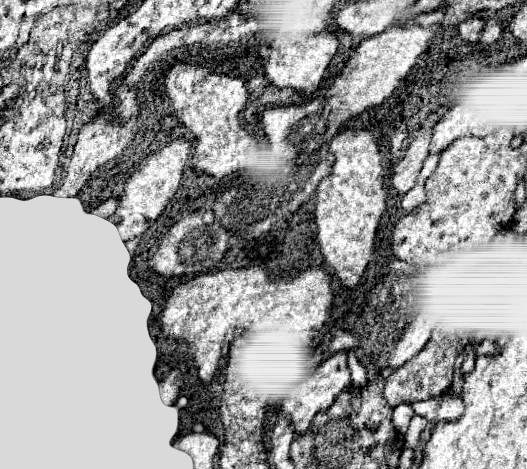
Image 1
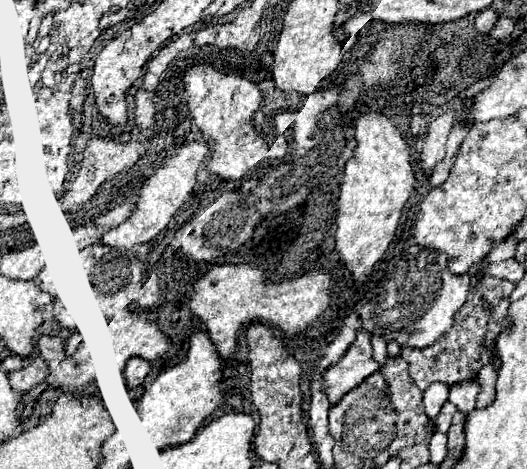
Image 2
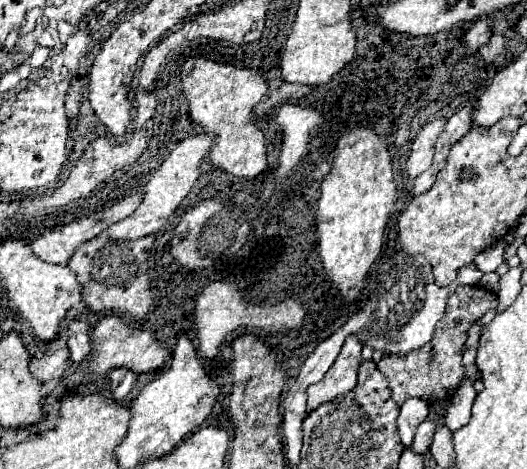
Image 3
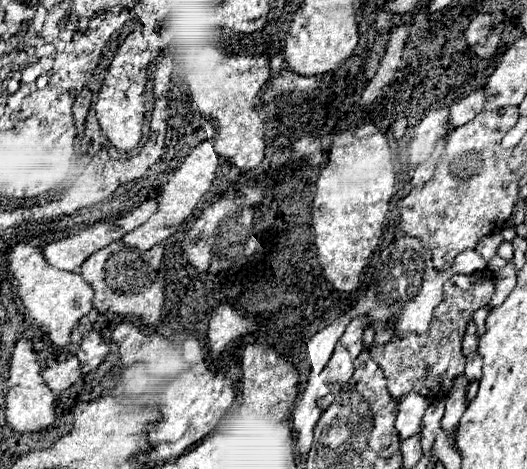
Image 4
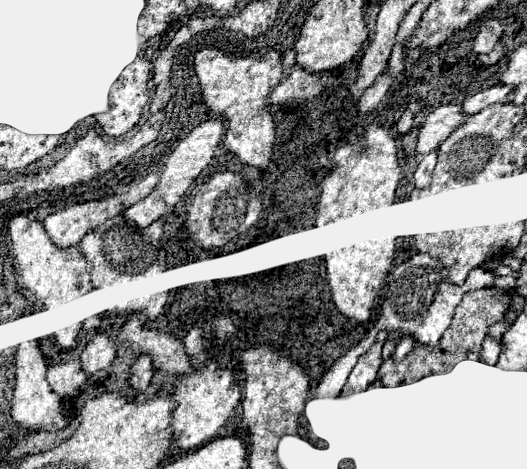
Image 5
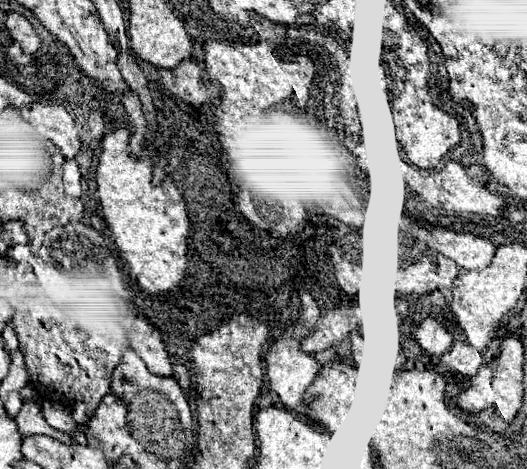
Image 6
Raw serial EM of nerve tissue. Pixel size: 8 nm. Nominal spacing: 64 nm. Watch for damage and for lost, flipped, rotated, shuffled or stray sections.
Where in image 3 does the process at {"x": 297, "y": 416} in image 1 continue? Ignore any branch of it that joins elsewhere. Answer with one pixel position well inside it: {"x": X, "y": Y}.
{"x": 342, "y": 378}

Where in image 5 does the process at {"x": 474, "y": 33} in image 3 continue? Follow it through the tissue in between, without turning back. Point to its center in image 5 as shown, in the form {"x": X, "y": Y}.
{"x": 492, "y": 29}

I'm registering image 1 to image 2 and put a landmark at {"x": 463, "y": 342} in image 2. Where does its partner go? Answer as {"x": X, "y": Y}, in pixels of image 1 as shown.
{"x": 440, "y": 357}

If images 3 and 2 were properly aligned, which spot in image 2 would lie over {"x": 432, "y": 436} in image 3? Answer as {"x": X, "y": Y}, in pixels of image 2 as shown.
{"x": 461, "y": 419}

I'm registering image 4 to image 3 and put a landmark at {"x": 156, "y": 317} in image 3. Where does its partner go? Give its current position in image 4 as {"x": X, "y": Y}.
{"x": 161, "y": 326}

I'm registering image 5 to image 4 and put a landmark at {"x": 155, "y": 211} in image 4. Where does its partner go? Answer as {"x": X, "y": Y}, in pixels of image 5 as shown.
{"x": 146, "y": 186}

